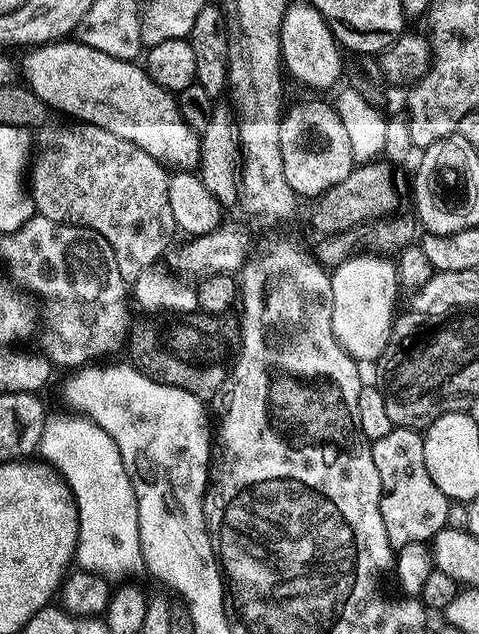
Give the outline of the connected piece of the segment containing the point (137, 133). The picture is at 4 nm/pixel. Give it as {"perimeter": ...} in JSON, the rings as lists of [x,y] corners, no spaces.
{"perimeter":[[[65,39],[62,41],[51,41],[48,45],[37,45],[29,48],[28,53],[21,59],[20,65],[18,61],[18,69],[24,72],[23,84],[27,86],[40,100],[47,103],[48,108],[57,114],[65,113],[68,119],[75,119],[77,122],[85,125],[93,125],[94,127],[102,127],[102,131],[110,131],[110,135],[118,135],[118,139],[126,139],[130,143],[134,143],[134,147],[142,147],[142,151],[146,151],[150,155],[154,155],[154,159],[158,159],[160,164],[165,167],[171,167],[176,171],[192,171],[199,166],[200,163],[200,136],[197,130],[191,129],[182,119],[180,109],[176,106],[176,98],[173,94],[167,93],[162,87],[158,87],[158,83],[154,83],[154,79],[150,79],[147,68],[141,67],[136,61],[123,61],[122,59],[114,59],[114,55],[106,55],[106,51],[94,51],[94,47],[86,47],[81,41],[75,39]]]}

